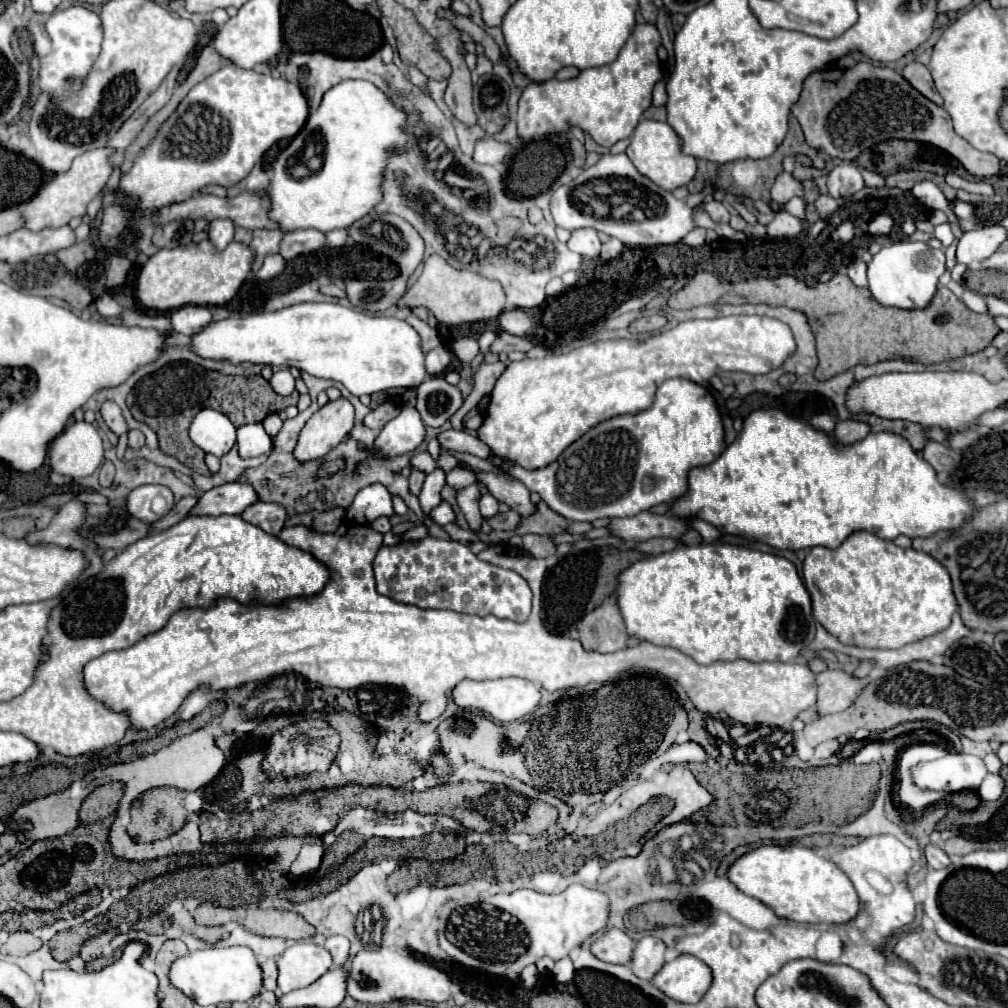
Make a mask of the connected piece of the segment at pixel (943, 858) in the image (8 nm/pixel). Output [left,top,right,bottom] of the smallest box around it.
[924,845,950,869]

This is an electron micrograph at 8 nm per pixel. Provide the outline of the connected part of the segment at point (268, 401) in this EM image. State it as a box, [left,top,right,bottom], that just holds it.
[126,363,300,475]

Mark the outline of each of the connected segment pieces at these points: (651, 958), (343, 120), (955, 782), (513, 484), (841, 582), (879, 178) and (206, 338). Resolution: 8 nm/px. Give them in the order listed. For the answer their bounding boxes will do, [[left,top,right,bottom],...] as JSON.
[[632,935,666,979],[268,81,406,233],[912,753,988,791],[476,473,536,517],[802,531,958,649],[862,169,886,187],[190,303,428,397]]

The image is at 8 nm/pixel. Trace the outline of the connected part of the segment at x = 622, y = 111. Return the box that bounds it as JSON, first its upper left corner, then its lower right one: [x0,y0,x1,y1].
[516,23,662,147]

